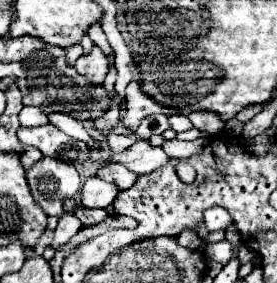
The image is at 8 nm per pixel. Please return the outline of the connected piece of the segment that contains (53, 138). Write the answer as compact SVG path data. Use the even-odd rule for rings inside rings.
M51 123L45 125L45 127L33 127L33 129L21 127L17 131L17 137L19 137L21 143L37 147L43 155L49 155L49 157L59 159L59 161L75 163L77 157L79 157L77 147L71 147L71 149L63 147L63 133Z

